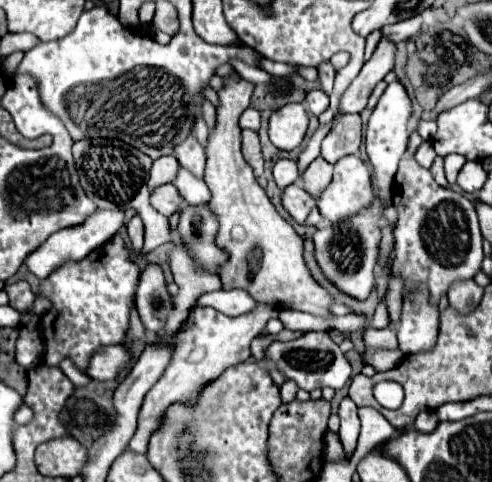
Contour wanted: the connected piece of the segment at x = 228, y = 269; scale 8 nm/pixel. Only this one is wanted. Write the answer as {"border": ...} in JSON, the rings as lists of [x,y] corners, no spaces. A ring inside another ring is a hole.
{"border":[[[225,76],[223,88],[217,90],[217,124],[209,132],[209,140],[205,146],[207,168],[205,168],[205,184],[211,190],[211,212],[217,216],[219,230],[215,234],[215,244],[223,252],[227,252],[227,262],[217,268],[223,290],[245,290],[257,302],[269,302],[275,306],[293,304],[295,310],[309,312],[315,316],[331,316],[327,312],[333,302],[329,294],[311,278],[305,262],[303,262],[303,240],[293,230],[293,226],[283,220],[265,190],[257,184],[253,170],[245,162],[241,154],[241,128],[239,116],[249,108],[253,94],[253,84],[241,76]],[[249,256],[259,256],[259,266],[251,264]]]}

